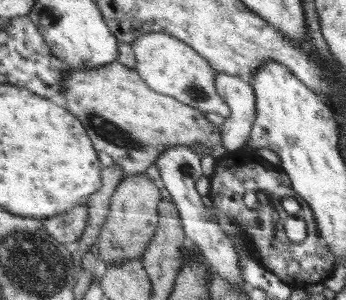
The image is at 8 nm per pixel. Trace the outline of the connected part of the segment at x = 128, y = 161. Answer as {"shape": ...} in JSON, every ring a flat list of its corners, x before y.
{"shape":[[117,60,92,70,69,69,69,75,63,78,61,86,63,86,61,103,79,118,85,131,93,140,94,148,98,149,98,152,108,154,114,164,120,166,123,178,145,172,151,164,156,162,162,152,176,145,188,147,195,142,200,142,203,146,208,145,211,150,214,148,211,155,215,159,220,158,220,154,227,152,221,143,220,127,208,122,204,113,190,105,182,104,172,96,166,96,151,89,141,79,135,68,128,68]]}

